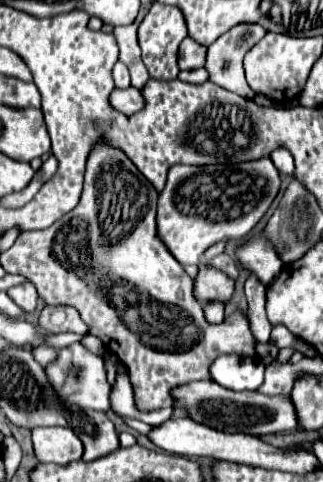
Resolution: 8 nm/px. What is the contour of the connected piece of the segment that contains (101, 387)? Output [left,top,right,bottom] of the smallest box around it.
[46,343,112,411]

